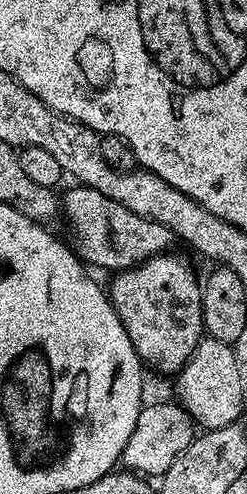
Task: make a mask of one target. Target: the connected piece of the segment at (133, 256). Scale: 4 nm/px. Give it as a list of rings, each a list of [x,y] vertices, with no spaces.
[[[75,184],[73,188],[67,191],[66,199],[64,195],[64,217],[66,213],[70,233],[74,236],[72,248],[87,266],[99,265],[102,269],[110,269],[109,271],[131,269],[133,265],[138,265],[149,257],[157,257],[171,248],[169,245],[172,234],[168,227],[164,227],[164,223],[156,223],[152,219],[136,215],[136,211],[128,211],[124,203],[116,203],[116,199],[108,199],[108,195],[100,195],[100,191],[87,185]]]

